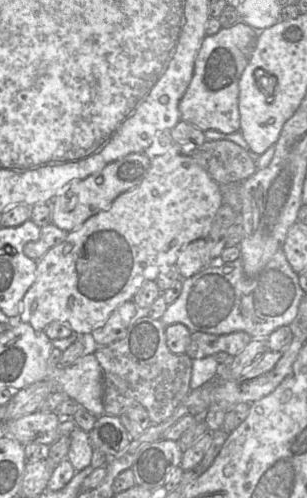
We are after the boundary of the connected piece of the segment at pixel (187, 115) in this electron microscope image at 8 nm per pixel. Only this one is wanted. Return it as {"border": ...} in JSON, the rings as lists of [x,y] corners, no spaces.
{"border":[[[239,21],[231,27],[221,27],[214,35],[205,36],[195,59],[192,79],[179,102],[181,120],[202,131],[215,130],[224,134],[239,131],[239,79],[255,48],[259,32]]]}

